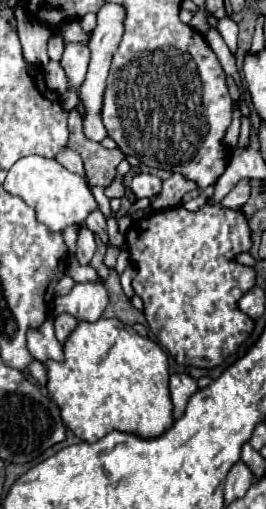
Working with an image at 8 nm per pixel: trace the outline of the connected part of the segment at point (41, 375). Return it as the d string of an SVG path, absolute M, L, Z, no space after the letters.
M32 360L28 368L30 368L32 378L34 378L40 386L44 386L44 384L46 384L46 368L44 368L44 364L38 362L38 360Z

